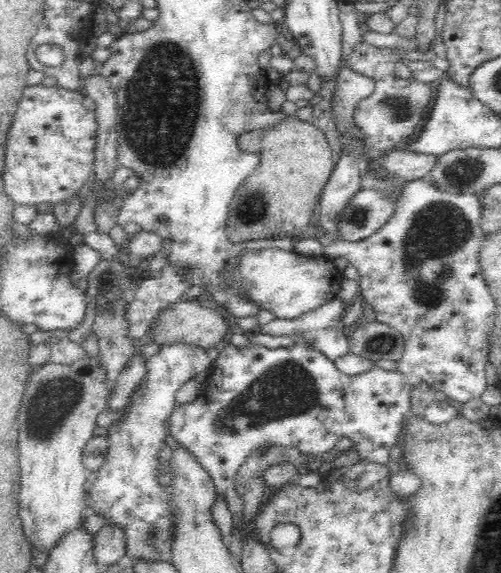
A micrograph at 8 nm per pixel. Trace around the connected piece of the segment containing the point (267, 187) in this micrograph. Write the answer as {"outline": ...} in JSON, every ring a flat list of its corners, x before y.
{"outline":[[297,115,284,116,272,126,263,126,238,137,239,148,244,152,259,152,261,161,253,173,241,182,228,209,226,235,231,244,244,245,245,242,259,239,298,239,306,235,315,225,318,199,327,185,335,161,331,158,331,147,327,135,323,134,310,121,301,121]]}

